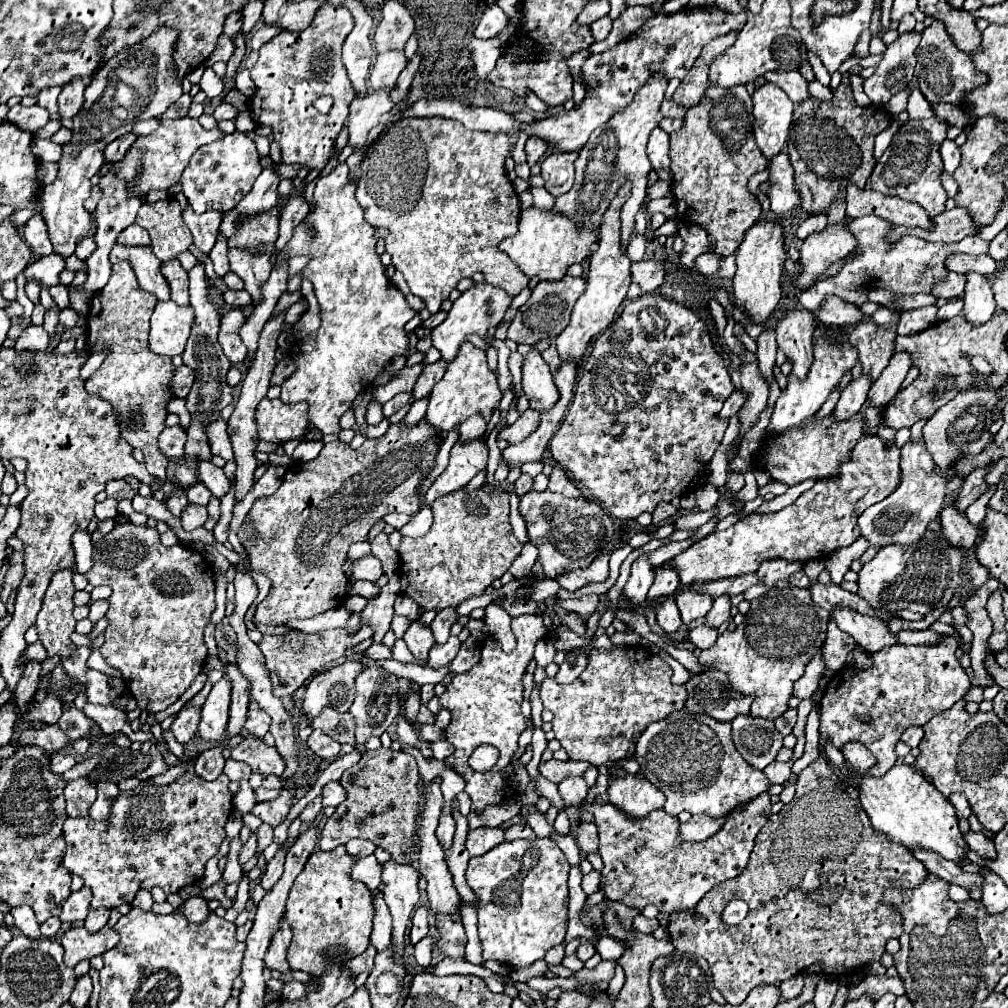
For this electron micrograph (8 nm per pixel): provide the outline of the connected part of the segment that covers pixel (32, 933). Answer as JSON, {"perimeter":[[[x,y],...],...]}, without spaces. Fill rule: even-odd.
{"perimeter":[[[17,906],[17,908],[11,910],[11,914],[13,914],[13,918],[15,918],[15,926],[17,926],[17,930],[19,930],[23,936],[33,938],[33,940],[41,938],[39,924],[37,924],[35,914],[33,914],[33,910],[31,910],[29,906]]]}

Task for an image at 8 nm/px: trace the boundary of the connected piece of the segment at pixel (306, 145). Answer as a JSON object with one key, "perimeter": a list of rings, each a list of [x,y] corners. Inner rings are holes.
{"perimeter":[[[323,4],[305,30],[285,30],[259,48],[259,60],[251,70],[255,82],[251,114],[255,122],[273,130],[285,164],[307,164],[313,170],[323,170],[333,154],[335,138],[343,130],[349,104],[355,98],[341,60],[341,46],[353,26],[355,22],[345,6]],[[321,94],[333,96],[329,114],[321,114],[313,106]]]}

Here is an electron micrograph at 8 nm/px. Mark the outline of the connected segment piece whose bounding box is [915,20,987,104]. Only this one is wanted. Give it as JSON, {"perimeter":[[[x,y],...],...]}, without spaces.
{"perimeter":[[[933,20],[929,28],[923,30],[923,40],[917,48],[917,66],[915,66],[915,78],[919,80],[919,88],[923,96],[931,102],[951,102],[951,104],[961,104],[963,94],[983,82],[987,82],[987,76],[977,74],[973,60],[955,46],[953,38],[949,36],[947,28],[943,22]]]}

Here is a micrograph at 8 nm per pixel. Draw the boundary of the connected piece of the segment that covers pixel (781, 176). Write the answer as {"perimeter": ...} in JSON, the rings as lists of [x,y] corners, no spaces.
{"perimeter":[[[781,150],[779,156],[769,160],[769,202],[771,202],[771,212],[777,216],[785,216],[799,208],[801,196],[795,192],[795,170],[789,162],[787,150]]]}

